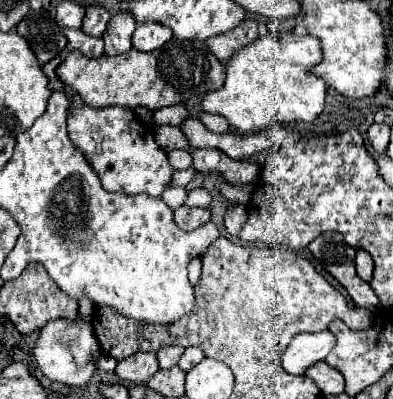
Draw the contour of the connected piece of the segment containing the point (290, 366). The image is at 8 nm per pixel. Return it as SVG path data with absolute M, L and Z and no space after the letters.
M327 331L293 335L293 339L283 351L281 363L287 373L303 375L313 363L325 361L333 345L335 345L335 337Z

